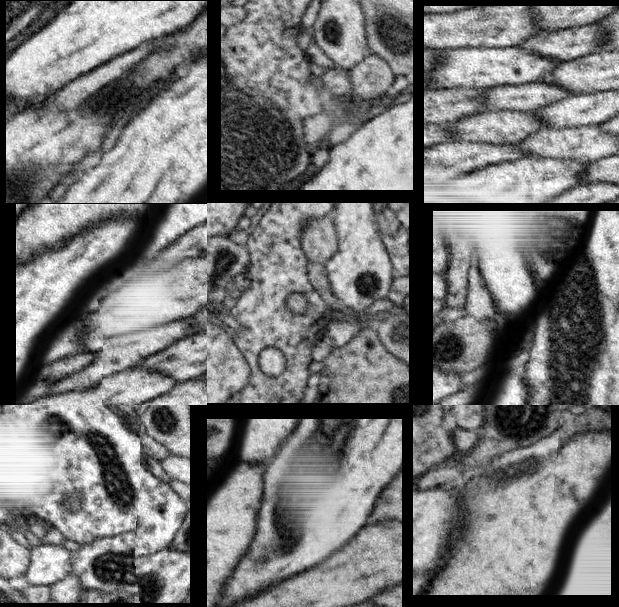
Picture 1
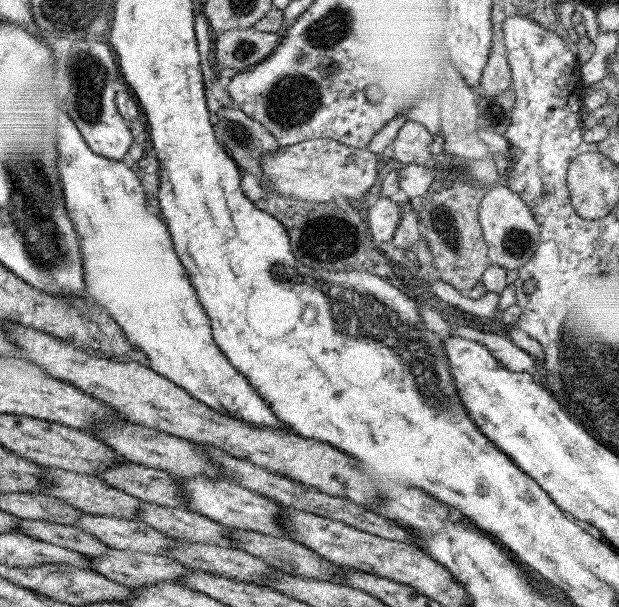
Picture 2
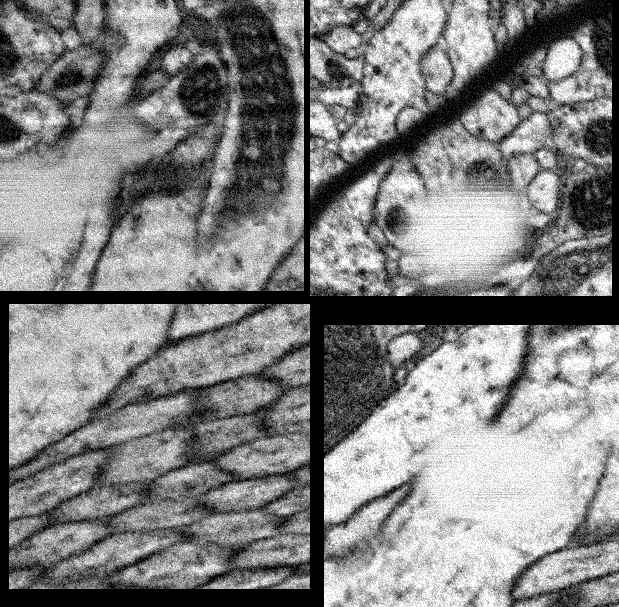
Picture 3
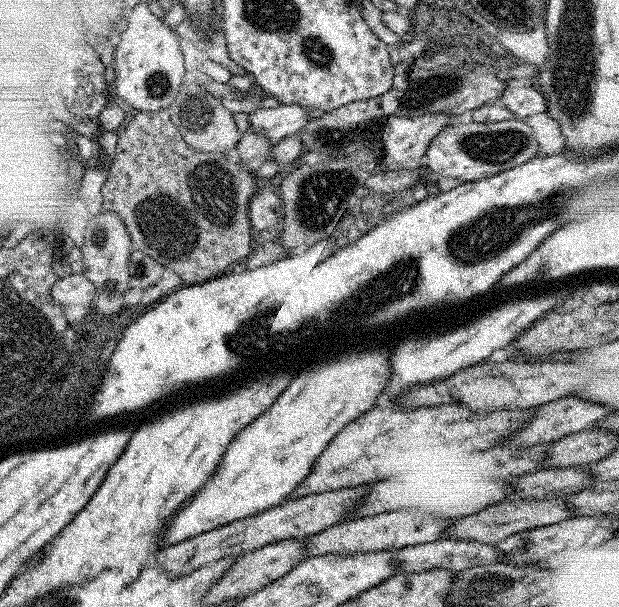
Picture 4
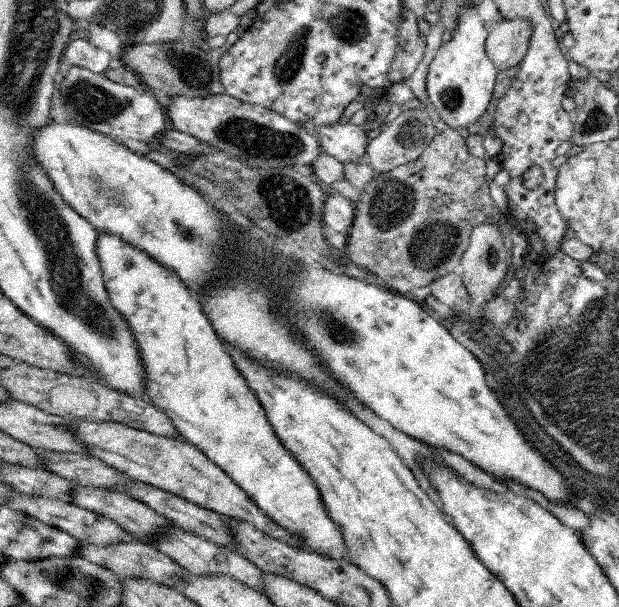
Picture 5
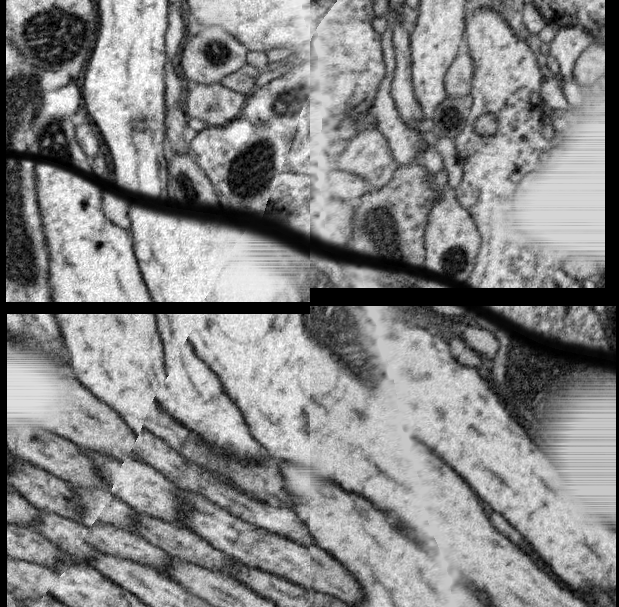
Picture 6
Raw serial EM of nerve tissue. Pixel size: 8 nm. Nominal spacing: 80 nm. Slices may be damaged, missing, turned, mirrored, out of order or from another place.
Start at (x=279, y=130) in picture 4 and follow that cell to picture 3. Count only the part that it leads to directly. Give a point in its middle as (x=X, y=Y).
(x=529, y=136)

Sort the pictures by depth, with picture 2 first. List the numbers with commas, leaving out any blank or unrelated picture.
2, 6, 3, 1, 5, 4

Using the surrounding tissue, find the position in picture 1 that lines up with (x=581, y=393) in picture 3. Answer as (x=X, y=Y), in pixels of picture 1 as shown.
(x=480, y=579)

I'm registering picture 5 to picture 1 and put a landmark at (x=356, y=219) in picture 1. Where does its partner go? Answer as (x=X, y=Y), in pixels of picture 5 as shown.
(x=466, y=26)

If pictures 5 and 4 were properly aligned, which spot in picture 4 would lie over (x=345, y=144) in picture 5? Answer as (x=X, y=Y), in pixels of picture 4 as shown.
(x=261, y=132)

